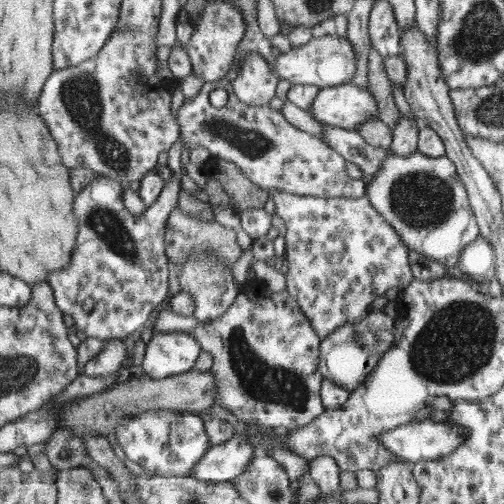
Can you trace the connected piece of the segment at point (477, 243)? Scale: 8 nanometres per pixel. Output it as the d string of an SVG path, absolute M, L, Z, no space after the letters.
M480 236L463 249L457 265L464 279L488 282L495 276L495 249L491 242Z

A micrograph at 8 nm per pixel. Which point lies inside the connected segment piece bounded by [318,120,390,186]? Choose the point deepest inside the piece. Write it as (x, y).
(349, 143)

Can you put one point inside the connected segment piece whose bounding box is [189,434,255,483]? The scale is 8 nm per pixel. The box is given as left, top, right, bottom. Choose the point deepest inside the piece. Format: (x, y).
(224, 462)

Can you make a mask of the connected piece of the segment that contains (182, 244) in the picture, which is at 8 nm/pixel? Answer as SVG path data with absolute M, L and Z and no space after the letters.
M178 206L172 209L172 212L167 219L167 226L165 232L165 252L166 256L170 258L170 262L180 270L182 264L188 260L190 254L194 254L194 250L210 250L214 256L218 256L222 262L226 262L228 266L234 264L240 256L242 256L242 250L236 242L236 232L232 228L226 228L218 222L212 222L211 224L203 222L196 216L191 216L189 213L183 212Z

